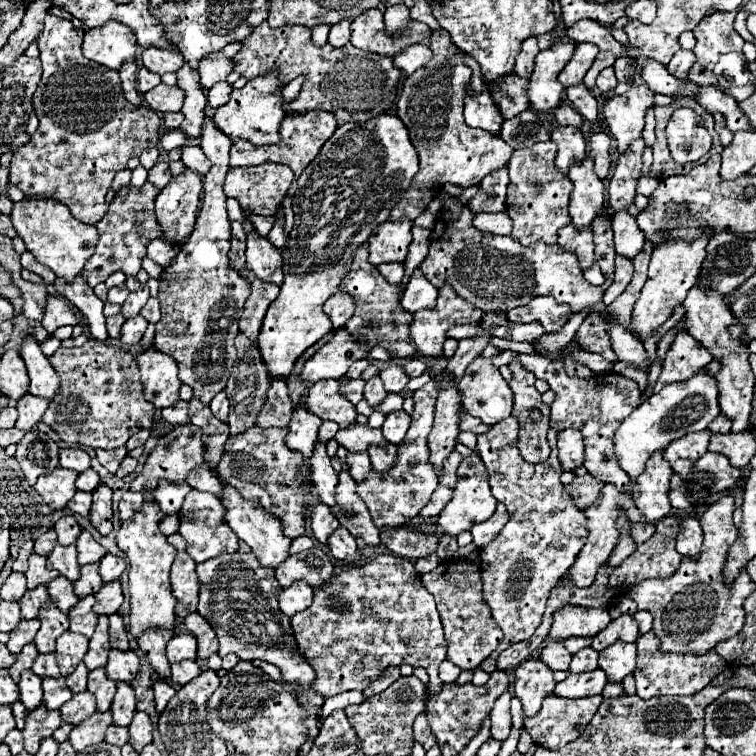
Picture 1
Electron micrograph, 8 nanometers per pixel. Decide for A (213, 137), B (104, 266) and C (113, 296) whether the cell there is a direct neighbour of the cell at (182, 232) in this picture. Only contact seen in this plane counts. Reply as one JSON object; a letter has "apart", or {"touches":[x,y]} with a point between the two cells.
{"A":{"touches":[199,205]},"B":{"touches":[155,215]},"C":"apart"}

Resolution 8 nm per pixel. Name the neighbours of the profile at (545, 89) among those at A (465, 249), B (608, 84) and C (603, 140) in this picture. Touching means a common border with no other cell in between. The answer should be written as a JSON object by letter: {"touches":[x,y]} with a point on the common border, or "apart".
{"A":"apart","B":"apart","C":"apart"}

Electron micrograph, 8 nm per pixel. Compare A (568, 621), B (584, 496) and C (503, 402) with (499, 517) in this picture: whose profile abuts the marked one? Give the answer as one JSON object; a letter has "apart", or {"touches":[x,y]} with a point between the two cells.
{"A":"apart","B":"apart","C":"apart"}

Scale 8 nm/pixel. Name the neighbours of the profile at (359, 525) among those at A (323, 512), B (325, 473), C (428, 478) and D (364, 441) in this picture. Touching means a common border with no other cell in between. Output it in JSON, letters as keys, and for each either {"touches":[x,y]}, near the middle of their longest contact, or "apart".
{"A":{"touches":[335,514]},"B":{"touches":[336,490]},"C":{"touches":[366,507]},"D":"apart"}

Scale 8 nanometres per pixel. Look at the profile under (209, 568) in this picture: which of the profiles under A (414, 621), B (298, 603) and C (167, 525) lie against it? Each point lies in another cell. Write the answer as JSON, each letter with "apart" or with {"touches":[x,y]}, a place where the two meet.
{"A":{"touches":[307,660]},"B":{"touches":[279,607]},"C":"apart"}

